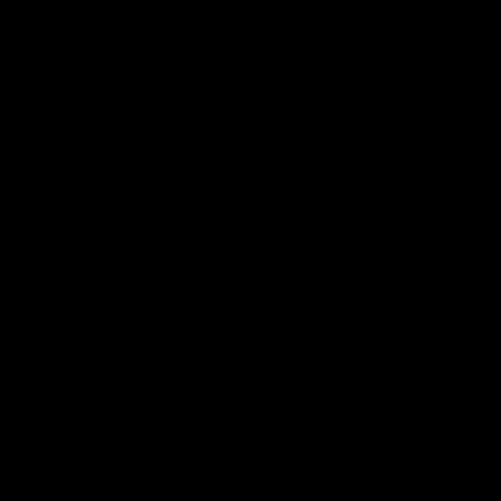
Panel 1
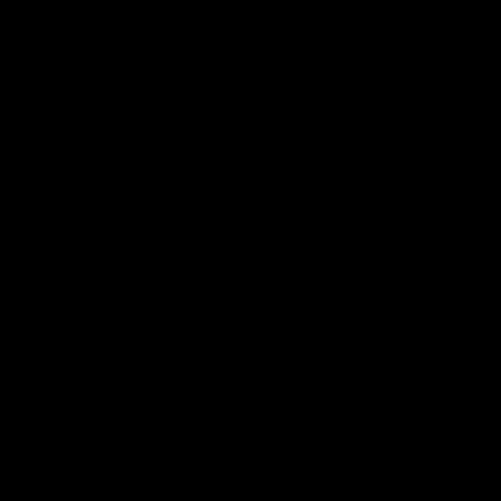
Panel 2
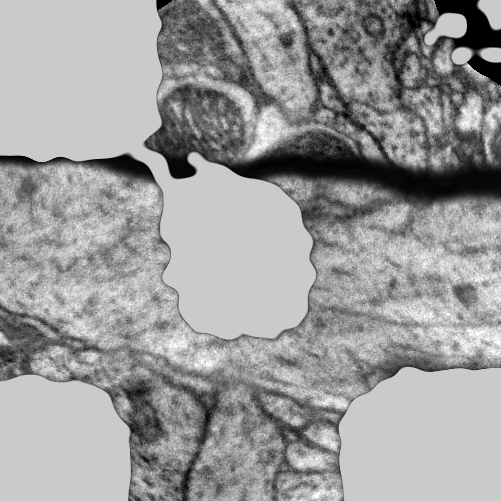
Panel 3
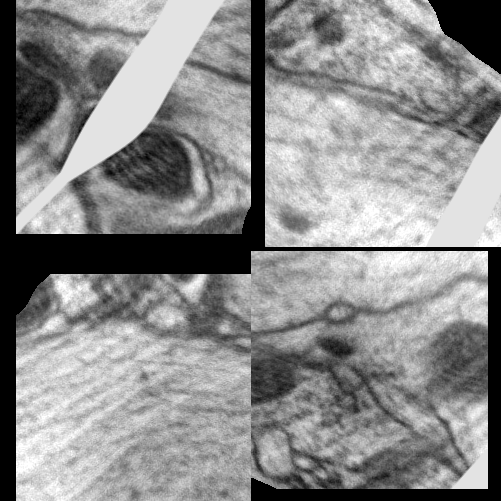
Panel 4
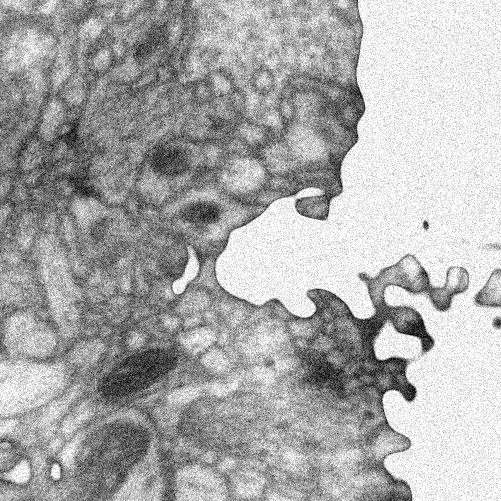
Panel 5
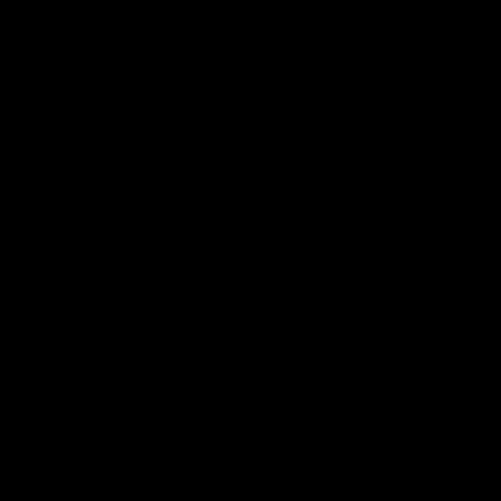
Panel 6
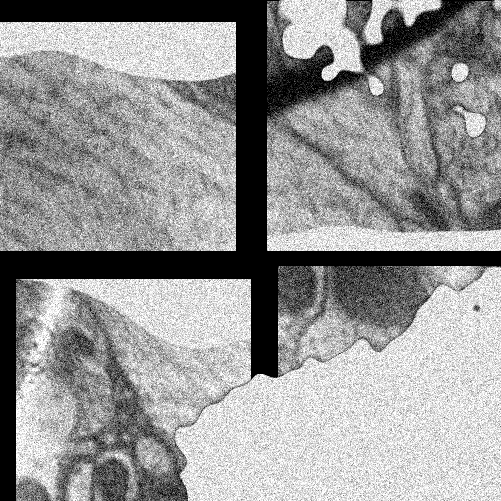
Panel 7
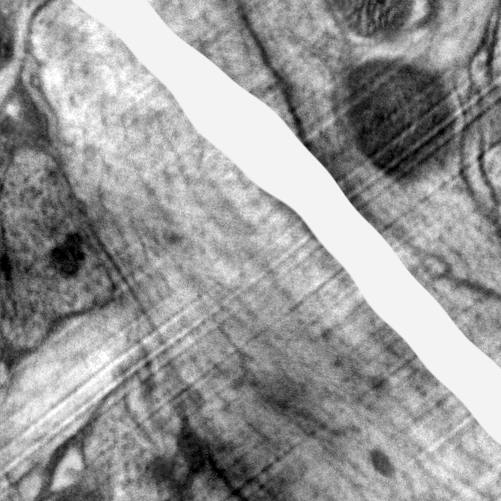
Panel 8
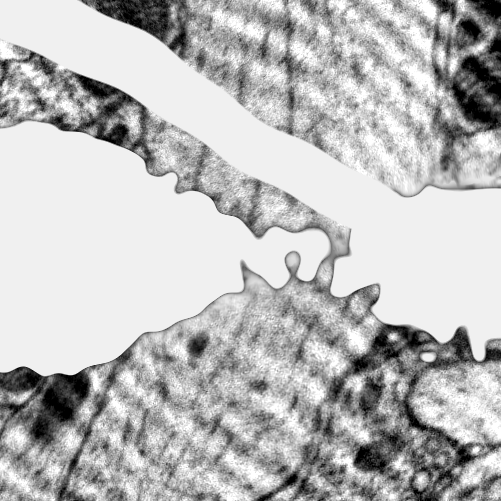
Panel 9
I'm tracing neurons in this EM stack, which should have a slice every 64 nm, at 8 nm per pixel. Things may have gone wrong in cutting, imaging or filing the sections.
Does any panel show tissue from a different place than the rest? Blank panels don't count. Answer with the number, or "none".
5

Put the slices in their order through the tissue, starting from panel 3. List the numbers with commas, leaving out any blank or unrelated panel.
3, 8, 4, 9, 7

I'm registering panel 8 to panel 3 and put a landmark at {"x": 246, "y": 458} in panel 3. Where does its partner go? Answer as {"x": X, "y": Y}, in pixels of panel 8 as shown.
{"x": 112, "y": 353}

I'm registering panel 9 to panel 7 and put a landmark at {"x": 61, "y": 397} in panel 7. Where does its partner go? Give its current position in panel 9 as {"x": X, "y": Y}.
{"x": 435, "y": 394}

